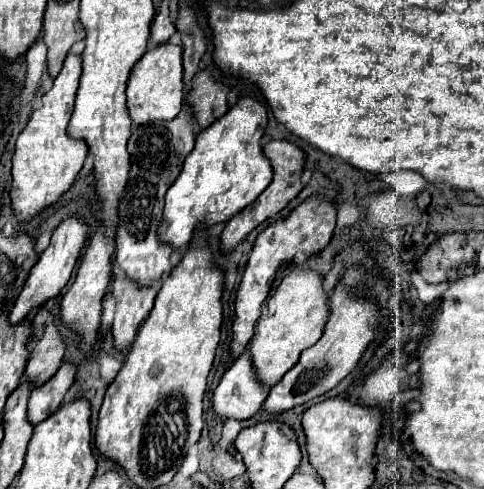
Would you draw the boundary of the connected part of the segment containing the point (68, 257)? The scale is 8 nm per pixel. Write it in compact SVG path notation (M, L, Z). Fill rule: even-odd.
M67 217L59 223L59 227L51 235L49 247L39 255L39 261L31 269L31 273L23 285L23 291L17 297L17 301L9 313L11 323L19 323L21 319L25 319L31 313L31 309L35 309L35 307L43 305L45 301L49 301L51 297L59 295L59 291L67 285L67 281L73 273L73 267L81 255L81 249L87 243L87 235L89 235L89 225L81 217Z

